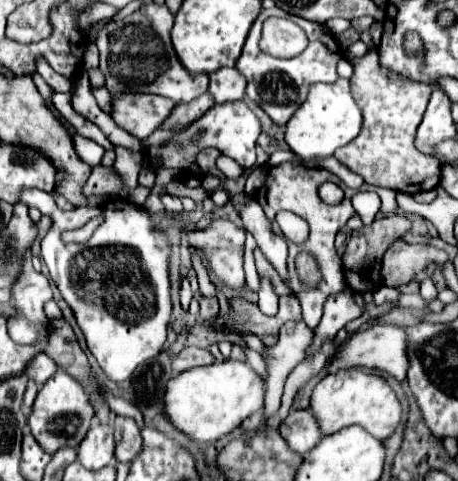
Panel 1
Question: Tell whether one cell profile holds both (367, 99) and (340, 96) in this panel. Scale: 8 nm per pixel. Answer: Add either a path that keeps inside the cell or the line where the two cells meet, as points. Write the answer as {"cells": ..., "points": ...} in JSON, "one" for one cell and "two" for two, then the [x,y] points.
{"cells":"two","points":[[333,156],[336,149],[349,145],[350,141],[353,141],[358,136],[362,128],[362,112],[350,91],[349,79]]}

